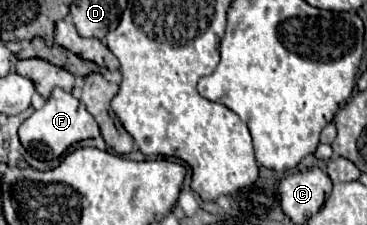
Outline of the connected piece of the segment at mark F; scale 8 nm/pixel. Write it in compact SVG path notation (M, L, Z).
M54 89L52 95L48 97L46 105L38 111L34 111L22 125L20 125L20 141L22 145L36 157L42 161L52 161L56 157L60 157L70 145L82 141L82 139L90 139L90 137L100 137L100 129L96 119L86 111L86 107L72 97L72 93L66 93L62 89Z

